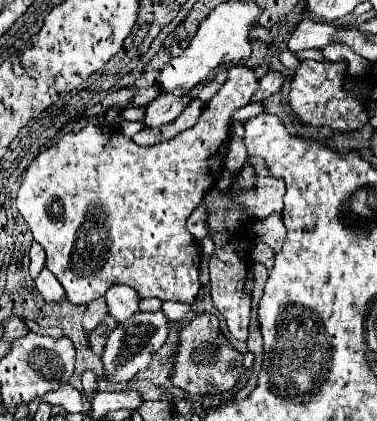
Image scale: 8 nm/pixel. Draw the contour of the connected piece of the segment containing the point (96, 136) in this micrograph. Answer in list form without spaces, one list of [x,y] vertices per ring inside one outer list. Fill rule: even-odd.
[[[234,65],[228,69],[228,79],[226,83],[220,87],[220,91],[204,105],[202,117],[198,119],[198,123],[194,127],[190,127],[188,131],[182,131],[180,135],[176,135],[170,141],[152,145],[152,147],[142,147],[136,145],[132,139],[126,139],[120,129],[116,127],[108,127],[106,125],[106,117],[104,115],[96,115],[96,117],[88,117],[88,123],[84,129],[80,129],[78,133],[66,133],[56,145],[52,145],[50,149],[46,149],[44,153],[40,153],[28,167],[26,177],[18,189],[18,197],[16,197],[16,205],[18,205],[18,213],[22,215],[22,219],[28,223],[34,239],[44,247],[46,251],[46,269],[52,271],[56,275],[56,279],[62,283],[64,291],[66,291],[66,299],[72,301],[75,305],[87,305],[94,299],[104,297],[104,293],[116,285],[116,283],[124,283],[134,287],[136,291],[140,291],[140,297],[156,297],[160,301],[180,301],[180,303],[192,303],[194,297],[198,295],[200,289],[200,279],[198,279],[198,271],[200,271],[200,255],[198,255],[198,247],[196,247],[196,239],[194,235],[186,229],[186,221],[190,217],[190,213],[200,205],[200,201],[204,199],[204,195],[208,193],[208,189],[212,189],[214,179],[220,177],[222,167],[224,167],[224,157],[230,145],[230,125],[232,125],[232,115],[250,103],[252,95],[258,91],[258,77],[254,73],[252,67],[246,65]],[[86,259],[104,259],[104,267],[102,263],[90,263]]]

